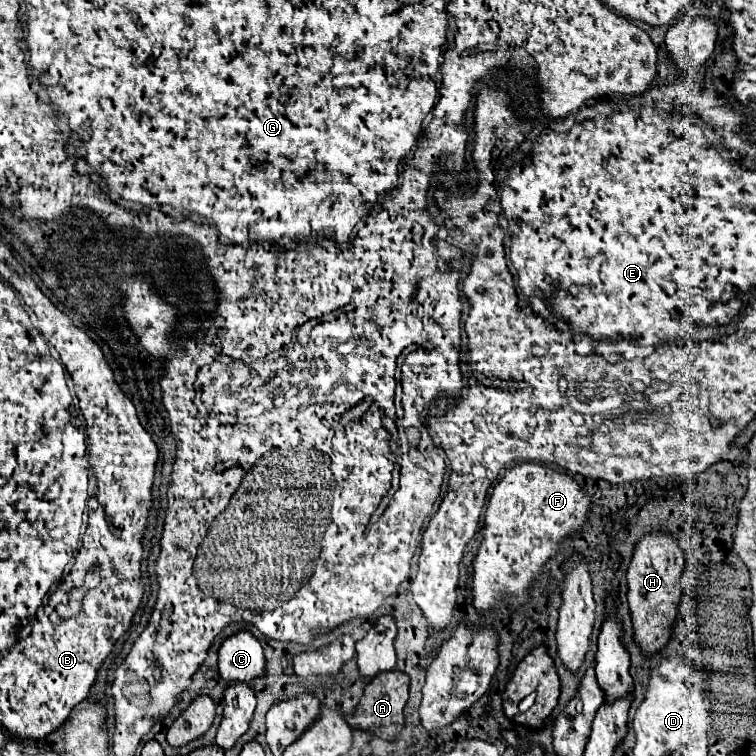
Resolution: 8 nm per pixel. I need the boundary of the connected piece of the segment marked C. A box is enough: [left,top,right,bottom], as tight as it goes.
[219,632,267,682]

